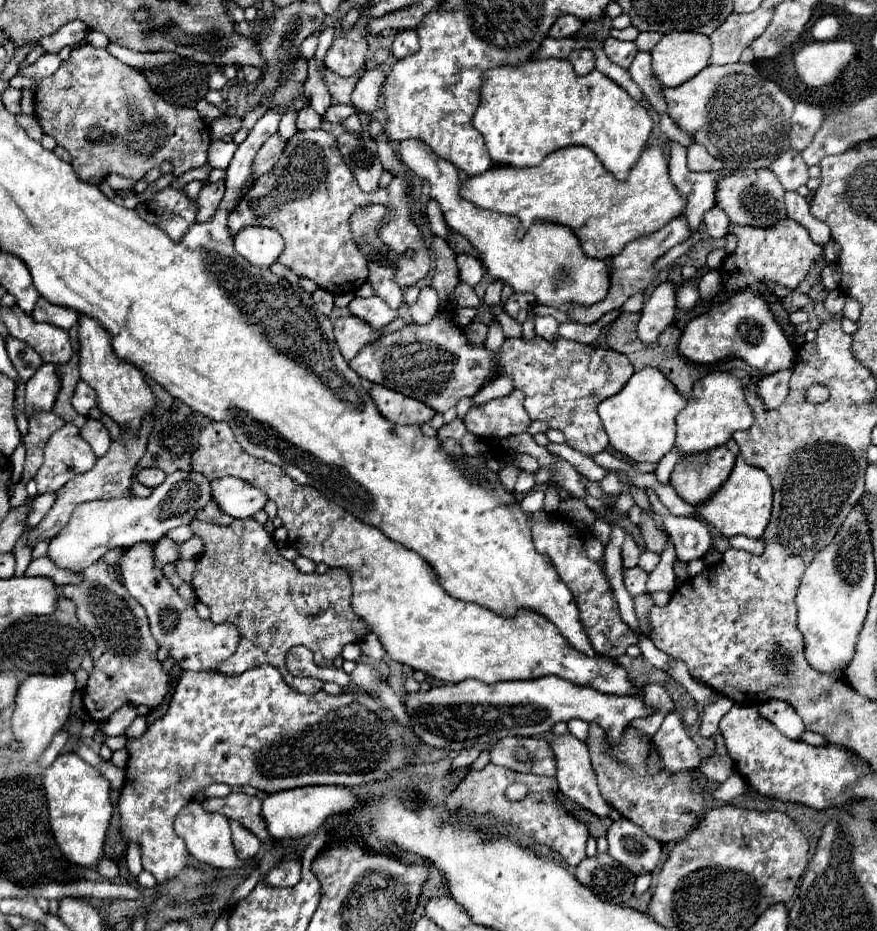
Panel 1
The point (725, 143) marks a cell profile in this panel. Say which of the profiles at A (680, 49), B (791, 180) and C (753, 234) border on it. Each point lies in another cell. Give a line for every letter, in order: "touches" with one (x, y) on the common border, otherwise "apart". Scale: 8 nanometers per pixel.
A: touches (688, 79)
B: touches (778, 157)
C: apart

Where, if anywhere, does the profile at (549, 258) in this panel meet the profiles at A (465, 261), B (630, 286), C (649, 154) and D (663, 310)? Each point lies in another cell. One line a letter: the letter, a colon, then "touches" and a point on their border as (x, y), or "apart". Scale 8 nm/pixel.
A: touches (481, 263)
B: touches (578, 303)
C: touches (572, 232)
D: apart

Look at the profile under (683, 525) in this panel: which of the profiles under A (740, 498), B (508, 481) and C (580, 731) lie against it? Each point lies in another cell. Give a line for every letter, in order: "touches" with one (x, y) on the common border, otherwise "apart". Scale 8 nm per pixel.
A: touches (703, 521)
B: apart
C: apart

